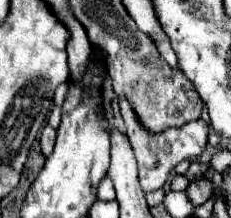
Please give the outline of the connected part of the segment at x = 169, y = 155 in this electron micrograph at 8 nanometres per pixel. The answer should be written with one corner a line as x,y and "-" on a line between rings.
119,98
119,106
121,106
121,114
123,120
127,124
127,136
129,142
133,146
135,158
137,158
137,168
139,168
139,180
141,180
141,188
143,192
151,192
151,190
159,190
163,188
169,172
175,168
175,164
179,164
181,160
193,160
197,156
201,156
201,152
207,146
207,132
209,132
209,124
205,120
193,120
187,122
183,128
167,128
161,134
151,134
147,132
139,122
137,116
131,112
131,106
125,98

